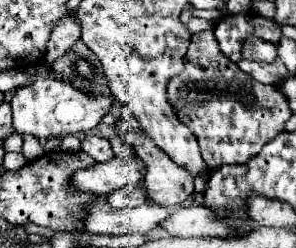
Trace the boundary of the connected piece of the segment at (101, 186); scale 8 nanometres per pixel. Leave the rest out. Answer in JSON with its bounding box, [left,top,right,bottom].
[71,157,141,193]

